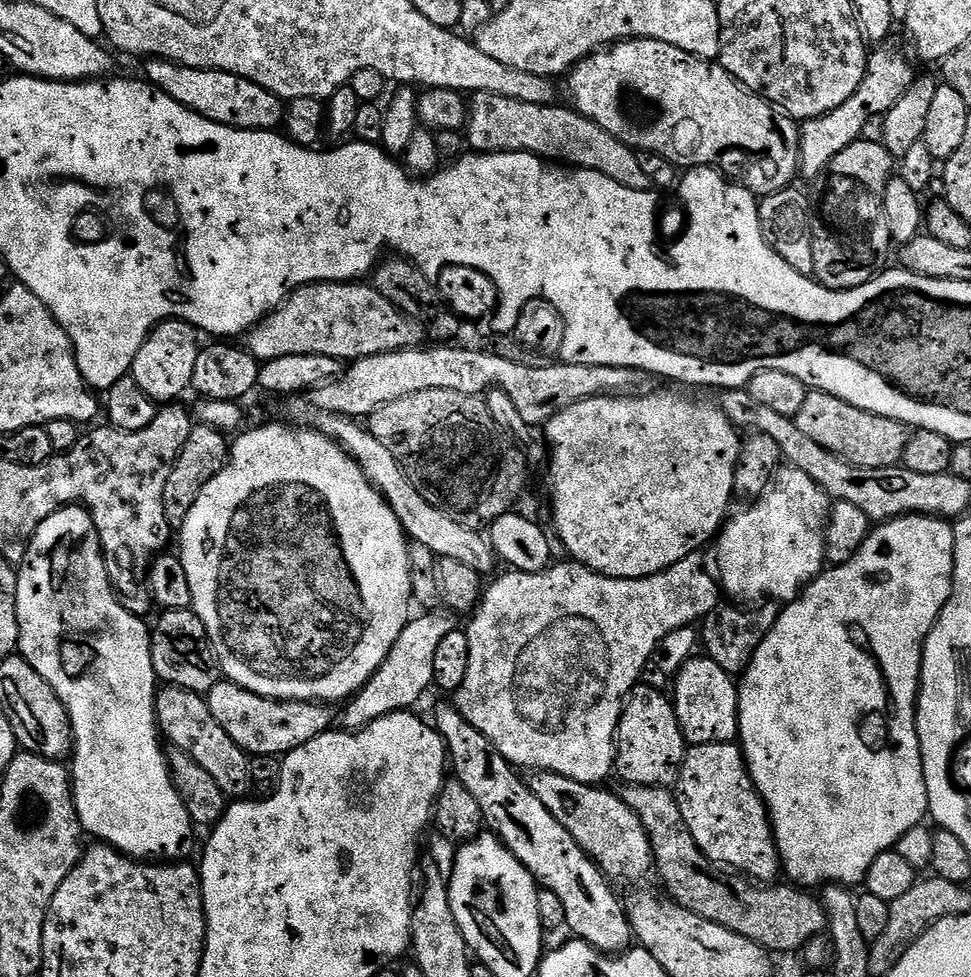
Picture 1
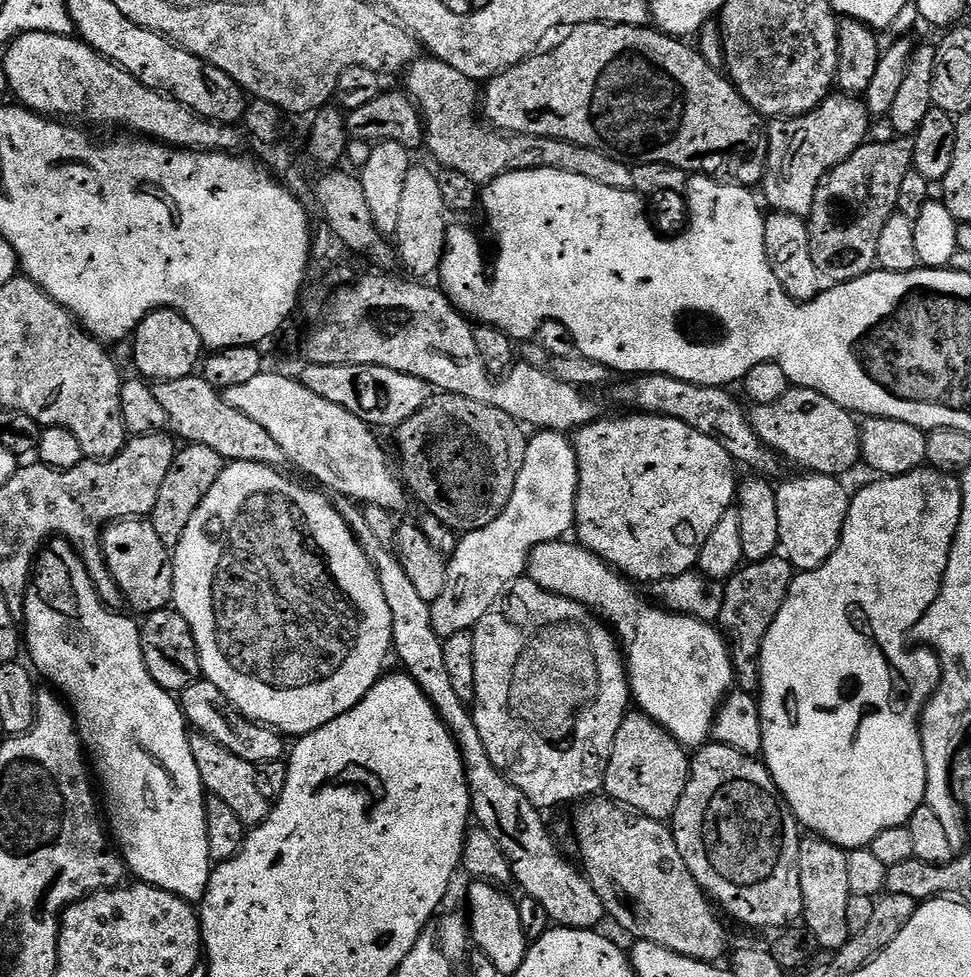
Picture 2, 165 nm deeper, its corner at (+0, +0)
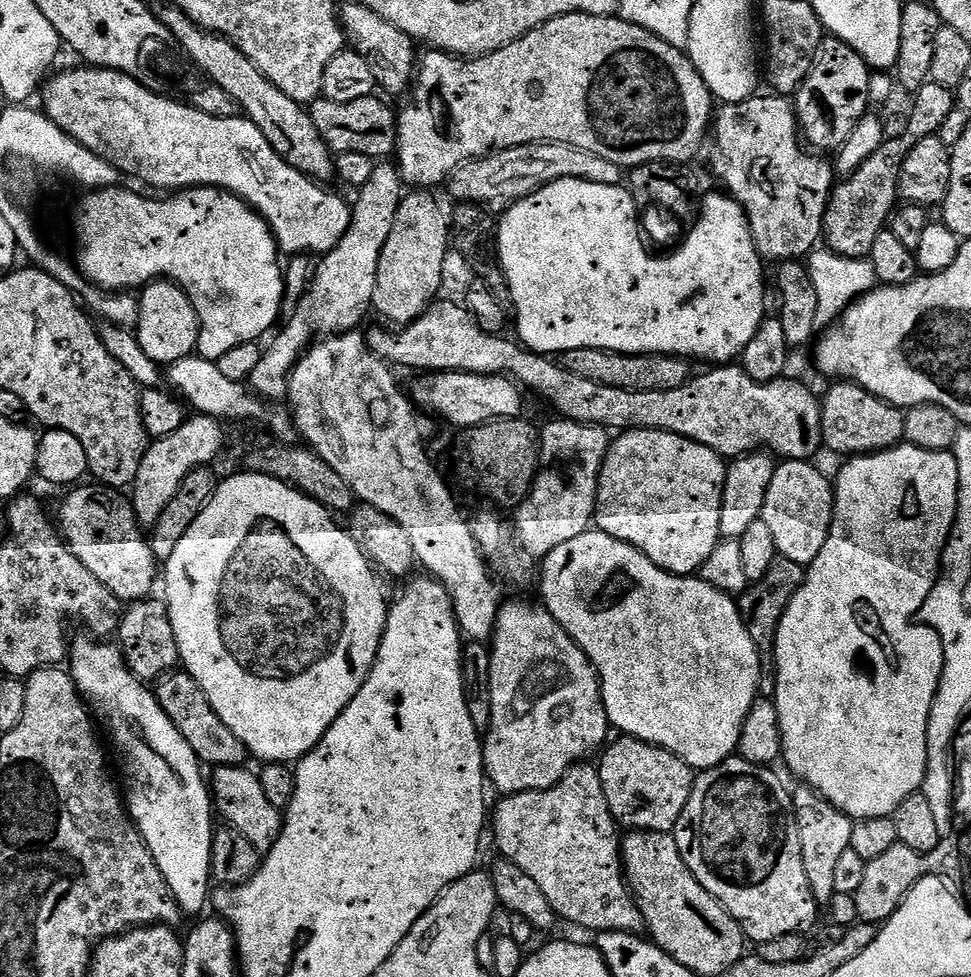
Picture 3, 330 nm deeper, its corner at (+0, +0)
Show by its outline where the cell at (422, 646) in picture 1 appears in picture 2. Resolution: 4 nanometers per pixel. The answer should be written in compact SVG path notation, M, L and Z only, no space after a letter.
M540 430L535 435L526 446L526 462L518 474L518 482L514 482L514 494L506 510L502 510L502 514L498 514L490 526L463 533L450 554L446 590L442 590L442 595L431 605L434 630L442 638L475 628L476 623L503 600L505 592L527 573L528 559L534 546L565 539L573 531L576 523L576 495L580 485L580 467L573 441L563 432Z

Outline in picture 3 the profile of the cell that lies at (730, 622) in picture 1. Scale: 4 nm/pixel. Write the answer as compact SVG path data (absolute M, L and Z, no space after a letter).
M777 555L776 560L770 562L770 570L766 570L766 574L762 574L760 580L749 583L738 600L740 613L746 622L746 630L750 630L750 638L754 638L754 646L760 655L759 695L765 700L776 699L776 635L778 634L778 626L782 622L782 614L786 614L786 606L790 606L790 598L794 598L794 594L802 586L805 571L806 568L804 566L790 562L790 559Z

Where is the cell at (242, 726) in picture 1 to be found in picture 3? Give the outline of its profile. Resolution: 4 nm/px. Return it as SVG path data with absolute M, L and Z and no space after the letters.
M177 670L163 677L155 685L154 691L170 722L178 726L178 734L182 734L186 742L190 742L190 750L194 750L196 757L205 765L212 764L211 766L221 768L231 764L243 765L247 761L244 759L249 759L248 747L238 738L234 738L234 730L230 730L230 726L226 726L222 718L214 714L206 694L202 694L198 682L194 682L194 678L188 672Z

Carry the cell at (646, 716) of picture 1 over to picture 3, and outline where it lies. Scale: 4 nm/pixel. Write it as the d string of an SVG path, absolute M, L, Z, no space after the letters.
M626 735L616 739L620 740L613 739L603 749L598 763L602 790L612 816L628 830L671 833L678 818L682 818L682 810L686 810L686 802L690 802L694 769L657 744Z

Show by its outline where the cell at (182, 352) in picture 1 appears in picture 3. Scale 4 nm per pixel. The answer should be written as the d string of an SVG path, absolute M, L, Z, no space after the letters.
M154 280L144 285L138 299L140 313L134 331L142 350L146 350L146 358L158 365L167 366L193 355L201 347L200 319L190 298L186 298L177 284L170 280Z

